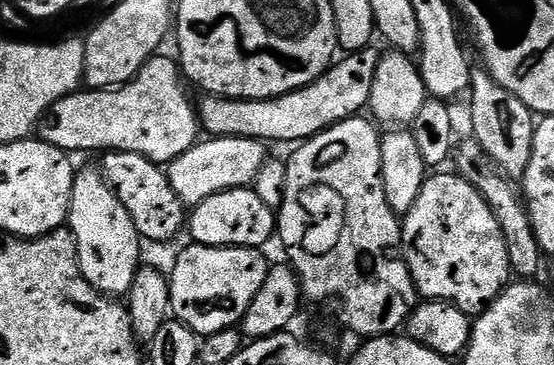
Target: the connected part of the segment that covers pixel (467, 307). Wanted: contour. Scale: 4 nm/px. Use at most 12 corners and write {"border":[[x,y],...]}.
{"border":[[454,171],[402,217],[420,297],[475,318],[512,279],[493,210]]}

